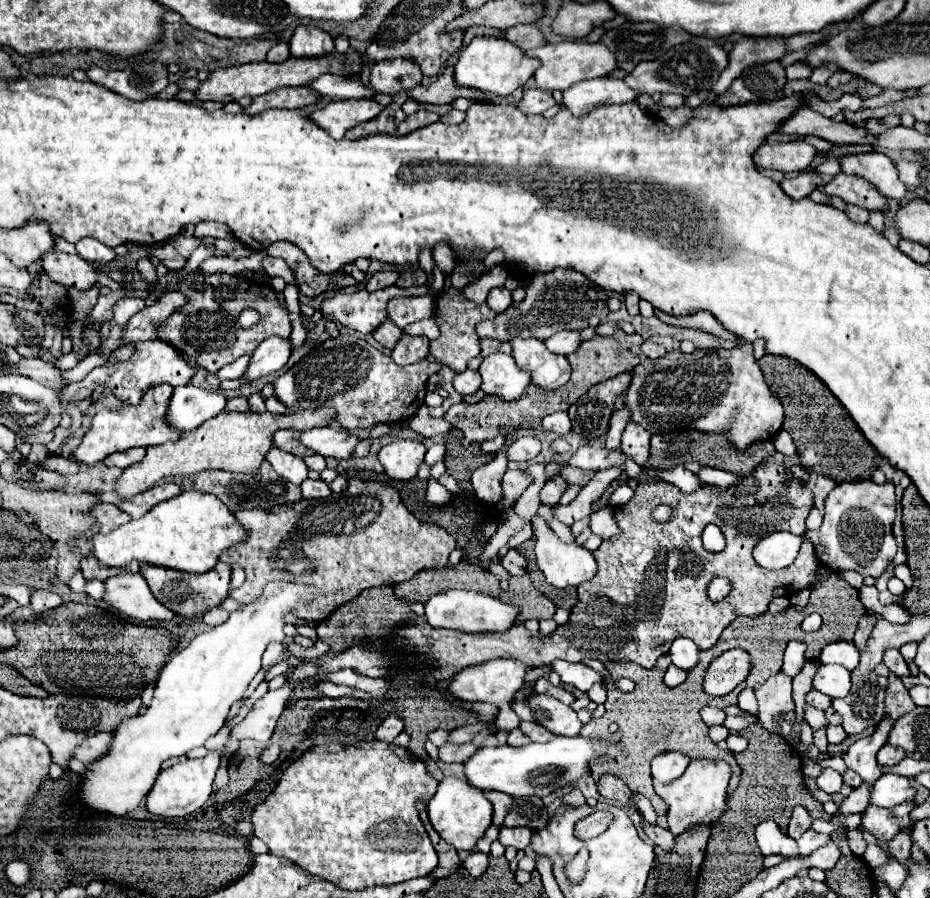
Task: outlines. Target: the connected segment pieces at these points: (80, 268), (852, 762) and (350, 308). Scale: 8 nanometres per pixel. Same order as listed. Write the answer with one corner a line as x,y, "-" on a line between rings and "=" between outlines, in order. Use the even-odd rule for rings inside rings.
62,251
46,253
46,257
42,257
42,265
44,265
46,273
50,275
50,279
64,287
74,287
74,289
86,291
86,289
94,287
98,281
96,269
78,255
70,255
70,253
62,253
=
882,719
878,723
874,735
856,741
854,745
850,745
850,751
844,753
844,763
850,769
854,769
866,783
874,783
882,775
882,771
876,763
876,753
882,745
886,745
890,729
892,729
890,721
=
418,285
410,289
402,287
386,287
374,293
368,293
366,289
360,289
356,293
336,293
322,301
320,313
328,321
338,321
344,327
350,327
360,333
374,333
388,317
386,305
390,299
400,295
432,295
432,289
428,285

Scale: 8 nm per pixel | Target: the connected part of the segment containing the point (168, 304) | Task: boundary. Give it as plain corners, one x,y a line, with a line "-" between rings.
182,291
164,293
154,305
144,307
126,325
122,343
138,343
146,339
158,339
158,325
162,325
172,313
184,307
188,297

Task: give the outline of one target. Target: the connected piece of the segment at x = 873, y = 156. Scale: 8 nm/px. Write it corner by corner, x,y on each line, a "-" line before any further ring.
878,151
868,153
856,153
846,155
840,159
842,173
856,175
872,183
884,197
900,201
906,195
906,187
898,179
898,171
894,169
894,163

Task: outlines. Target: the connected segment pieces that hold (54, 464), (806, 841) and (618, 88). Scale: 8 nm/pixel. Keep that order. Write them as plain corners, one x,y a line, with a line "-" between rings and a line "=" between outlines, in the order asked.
50,455
44,463
42,463
44,469
50,469
50,471
56,471
56,473
62,473
62,475
70,475
70,473
76,473
80,463
78,461
72,461
72,459
64,459
60,455
=
808,829
796,843
800,847
800,853
810,855
810,853
814,853
818,847
822,847
828,841
830,841
830,835
822,835
822,833
816,833
816,831
=
600,77
600,79
588,79
574,83
572,87
562,91
564,105
574,115
586,115
598,105
620,105
620,103
632,103
636,101
638,93
630,89
624,81
614,77

